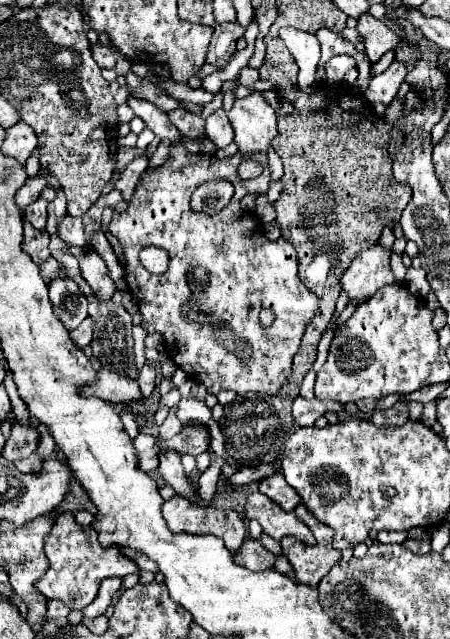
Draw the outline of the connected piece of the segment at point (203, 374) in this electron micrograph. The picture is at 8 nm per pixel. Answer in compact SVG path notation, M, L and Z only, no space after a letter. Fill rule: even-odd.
M176 142L172 146L168 162L160 168L150 170L140 180L124 214L120 214L118 220L110 222L110 234L120 242L126 256L126 284L130 294L138 300L144 330L148 334L160 332L166 340L166 350L176 366L182 368L190 378L200 380L210 394L218 394L222 390L234 390L240 396L246 396L248 392L276 394L292 374L292 358L298 352L306 324L310 324L318 308L316 296L312 296L312 292L304 288L298 276L298 256L294 246L286 238L270 242L264 236L264 226L260 224L260 220L240 210L240 200L248 192L268 192L270 184L270 170L264 154L254 154L250 158L262 166L262 174L256 180L238 180L236 166L244 160L248 158L238 152L234 158L220 162L206 154L190 154L182 148L182 144ZM212 178L234 182L234 204L224 206L216 216L192 212L192 192ZM144 246L156 246L168 252L170 264L164 274L150 274L142 268L142 264L138 264L138 252ZM260 306L270 306L276 314L272 326L268 328L260 326L258 322Z

